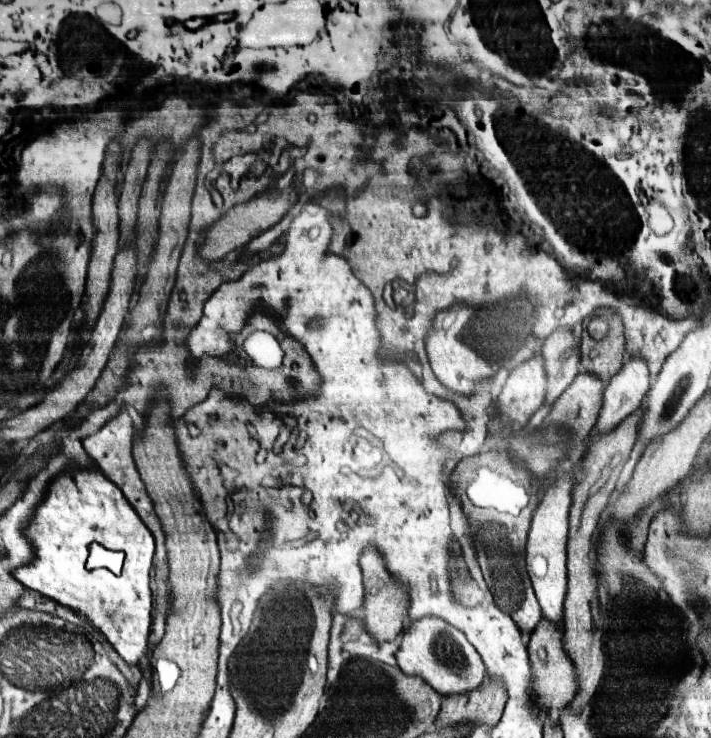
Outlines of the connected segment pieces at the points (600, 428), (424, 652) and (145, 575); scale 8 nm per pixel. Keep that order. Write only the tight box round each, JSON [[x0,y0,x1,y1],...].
[[595,359,649,433],[395,617,487,697],[13,471,155,681]]

